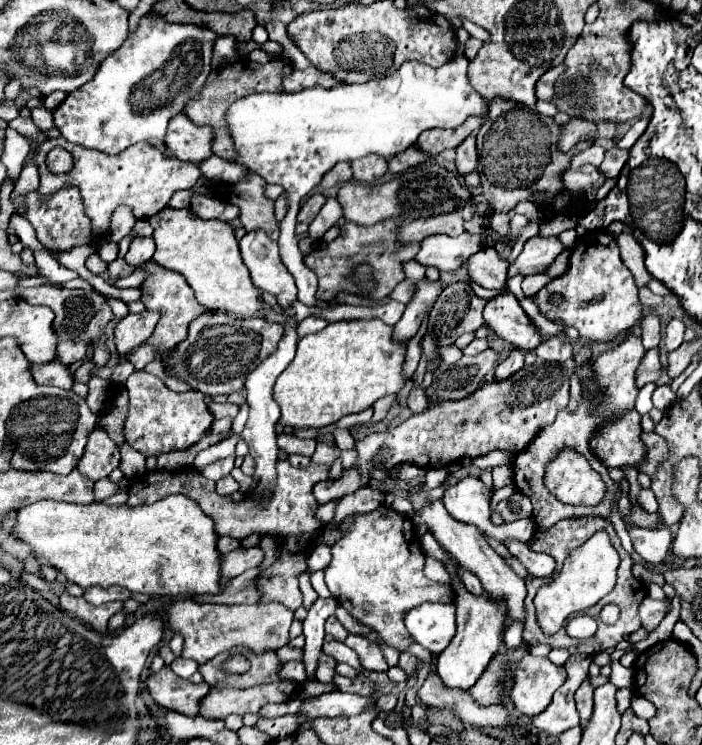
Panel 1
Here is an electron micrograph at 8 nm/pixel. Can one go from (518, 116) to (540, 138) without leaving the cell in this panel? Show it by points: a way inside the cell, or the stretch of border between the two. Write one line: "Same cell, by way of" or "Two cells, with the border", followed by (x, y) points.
Same cell, by way of (527, 130)

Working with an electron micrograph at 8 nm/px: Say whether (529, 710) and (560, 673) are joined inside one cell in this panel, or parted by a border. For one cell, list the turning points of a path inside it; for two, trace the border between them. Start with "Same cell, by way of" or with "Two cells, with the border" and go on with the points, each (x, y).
Same cell, by way of (538, 688)

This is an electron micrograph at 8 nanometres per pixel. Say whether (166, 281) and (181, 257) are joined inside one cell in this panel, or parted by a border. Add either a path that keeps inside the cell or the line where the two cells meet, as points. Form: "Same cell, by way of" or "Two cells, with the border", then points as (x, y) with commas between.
Two cells, with the border (153, 259), (160, 266), (182, 274), (190, 288), (194, 290), (196, 300), (207, 309)

